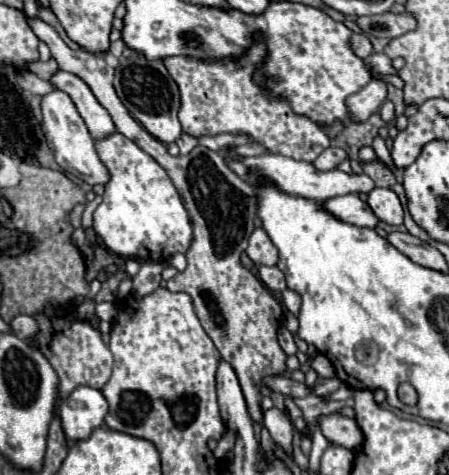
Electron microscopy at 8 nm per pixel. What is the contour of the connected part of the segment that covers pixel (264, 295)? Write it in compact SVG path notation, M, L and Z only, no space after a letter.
M30 19L28 21L32 31L42 39L48 47L52 57L58 61L58 67L64 71L70 71L78 75L94 93L98 103L110 113L116 129L138 143L148 155L158 159L166 173L170 175L174 187L178 189L182 203L190 215L192 227L194 227L194 243L190 245L190 251L186 253L186 259L190 265L186 271L176 273L168 281L168 289L174 293L188 293L194 303L194 311L220 351L222 359L232 365L236 371L250 417L254 421L262 421L262 409L260 409L260 387L262 377L266 375L284 375L288 371L286 359L288 355L278 345L276 333L278 325L282 321L282 307L272 297L272 293L240 263L242 251L248 247L248 237L254 231L254 219L256 219L256 193L254 187L242 181L226 163L224 155L210 151L208 147L194 147L188 155L172 157L166 151L166 145L160 143L156 137L152 137L140 123L136 123L128 109L118 99L112 79L114 69L98 55L90 55L88 51L74 51L70 49L60 35L42 19Z

